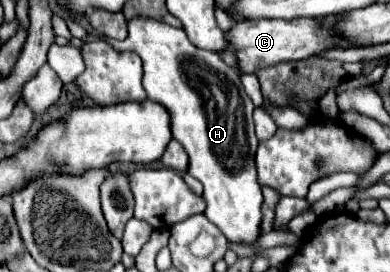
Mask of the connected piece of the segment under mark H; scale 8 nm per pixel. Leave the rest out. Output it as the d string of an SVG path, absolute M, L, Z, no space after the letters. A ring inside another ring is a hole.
M129 19L129 37L125 41L113 41L107 39L115 49L119 51L133 51L143 59L143 87L147 91L147 97L155 103L161 103L167 107L171 115L171 131L173 139L177 139L183 149L189 155L189 173L203 183L203 197L207 203L205 217L215 223L221 233L227 237L229 243L241 243L251 245L261 235L261 185L257 183L257 171L255 171L255 151L257 151L257 137L255 137L255 125L253 125L253 103L249 95L245 93L241 79L231 67L225 67L221 57L213 51L205 51L195 47L187 35L185 29L171 27L157 19Z

